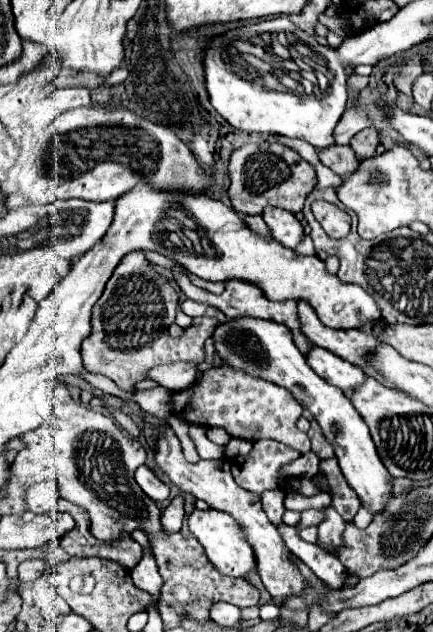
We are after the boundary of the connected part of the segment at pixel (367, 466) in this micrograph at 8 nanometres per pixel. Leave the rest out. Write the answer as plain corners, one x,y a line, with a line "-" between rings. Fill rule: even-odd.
229,318
215,326
213,346
217,356
231,368
247,372
251,376
259,376
269,380
293,394
293,398
317,420
323,430
325,440
333,446
335,456
339,460
341,472
345,474
349,486
359,494
361,504
369,506
373,514
381,512
387,498
391,496
391,474
383,466
377,456
375,444
369,436
369,428
347,400
345,392
327,384
319,378
305,356
293,342
291,330
283,328
283,324
275,324
273,320
255,320
255,318

